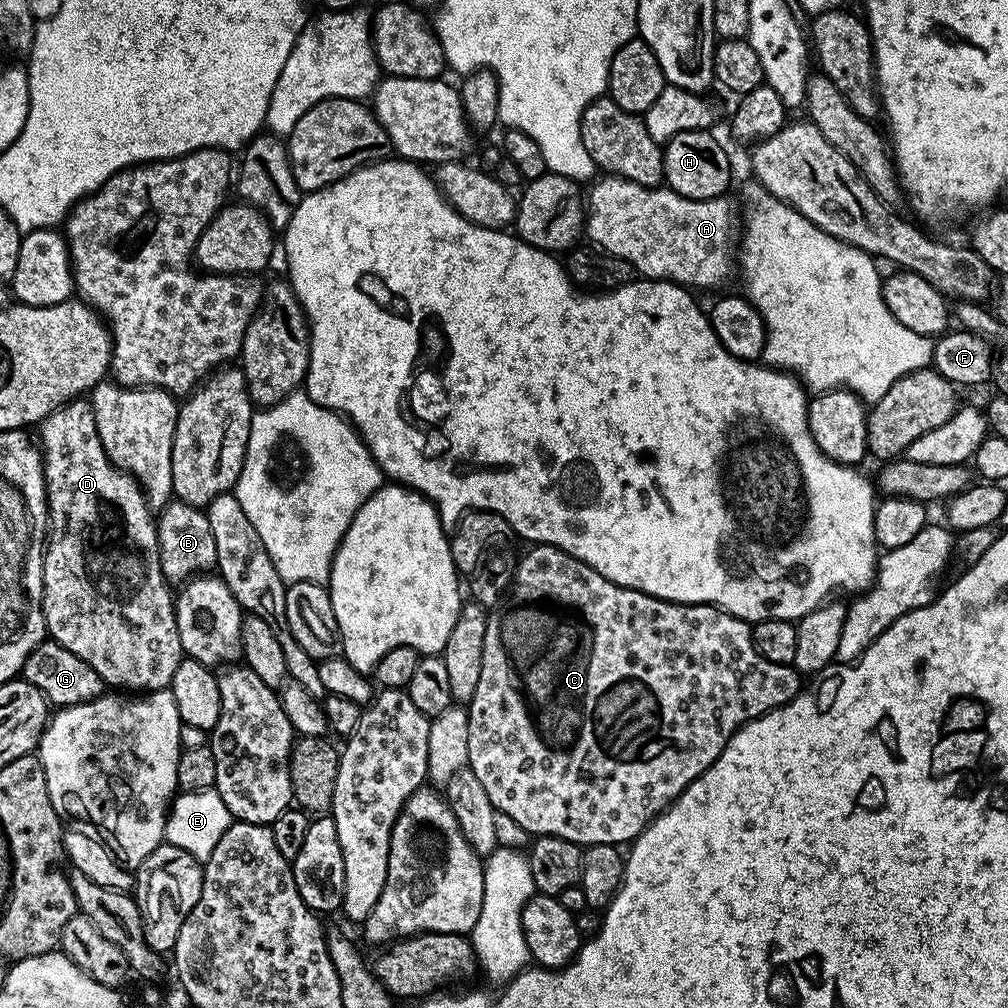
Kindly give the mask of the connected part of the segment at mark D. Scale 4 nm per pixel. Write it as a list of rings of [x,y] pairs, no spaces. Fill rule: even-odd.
[[[77,398],[64,405],[56,412],[52,412],[38,425],[40,431],[39,447],[42,449],[44,462],[44,483],[48,485],[48,519],[46,521],[46,543],[44,546],[44,593],[42,594],[41,610],[44,612],[44,621],[48,627],[48,636],[62,645],[70,654],[78,654],[82,662],[94,666],[98,674],[103,678],[105,685],[116,690],[132,690],[140,694],[159,692],[167,689],[174,678],[174,670],[178,670],[181,659],[184,656],[182,642],[178,638],[178,622],[176,621],[176,606],[174,592],[168,583],[168,579],[162,574],[162,562],[158,550],[158,534],[153,509],[148,507],[148,499],[145,498],[140,483],[120,468],[116,468],[110,462],[102,442],[98,438],[98,426],[94,422],[94,410],[87,399]]]

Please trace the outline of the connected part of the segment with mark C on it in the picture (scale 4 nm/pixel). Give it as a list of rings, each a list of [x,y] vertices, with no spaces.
[[[549,544],[529,549],[521,560],[519,557],[515,561],[511,587],[502,603],[488,614],[486,646],[482,646],[482,674],[478,677],[478,690],[474,690],[474,698],[466,706],[470,726],[468,767],[474,778],[482,782],[497,813],[501,817],[509,816],[522,831],[532,832],[533,837],[557,836],[581,846],[624,846],[641,836],[646,825],[673,804],[684,789],[720,757],[726,742],[730,742],[740,727],[793,700],[802,690],[802,676],[791,664],[775,664],[762,658],[752,641],[752,624],[726,610],[713,604],[679,604],[633,588],[623,588],[598,574],[598,570],[586,566],[586,562]]]

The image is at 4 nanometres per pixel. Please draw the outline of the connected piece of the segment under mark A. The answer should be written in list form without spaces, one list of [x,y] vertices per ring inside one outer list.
[[[611,174],[597,179],[586,192],[586,236],[601,244],[609,256],[621,256],[635,266],[641,277],[668,280],[689,290],[716,288],[734,272],[734,240],[732,231],[738,228],[738,212],[724,196],[709,200],[691,200],[680,196],[667,186],[647,188]]]

